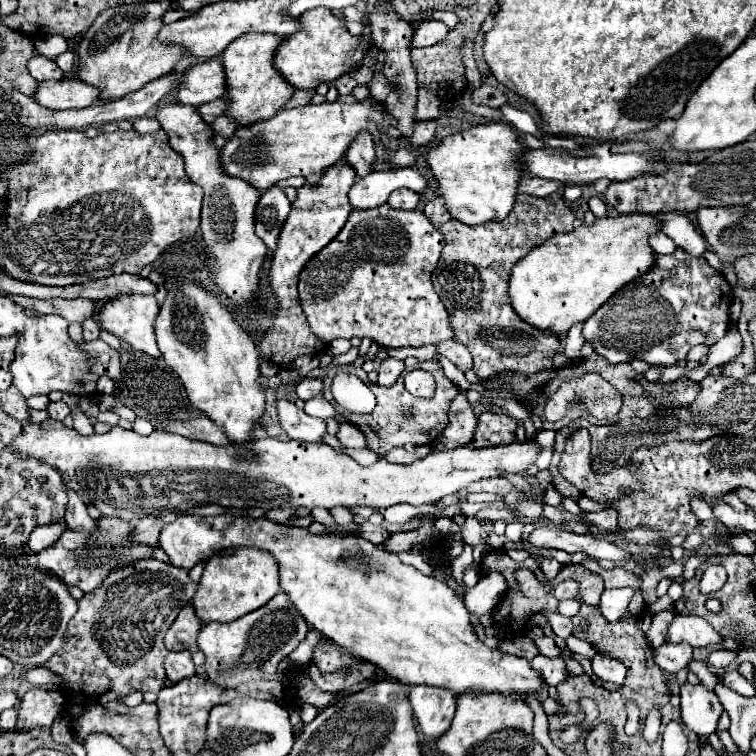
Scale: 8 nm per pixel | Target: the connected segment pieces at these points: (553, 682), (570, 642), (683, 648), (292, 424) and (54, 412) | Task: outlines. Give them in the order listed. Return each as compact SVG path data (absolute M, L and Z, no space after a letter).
M537 654L533 660L531 660L533 668L539 670L545 678L545 682L549 686L557 686L559 682L567 680L567 670L565 670L565 662L561 658L549 658L549 656L541 656Z
M575 636L567 638L565 644L567 644L567 648L571 648L573 652L579 652L579 654L583 654L583 656L587 656L587 658L591 658L593 652L595 652L595 650L589 650L589 648L587 648L587 642L583 642L583 640L575 638Z
M661 644L655 648L655 664L665 672L675 674L689 664L691 654L693 648L689 644Z
M285 398L277 400L277 418L289 438L303 442L321 442L321 436L325 434L325 420L307 416Z
M61 400L61 402L51 402L49 408L47 408L47 412L49 412L49 416L51 416L53 420L65 420L65 418L71 414L69 406L67 406L63 400Z

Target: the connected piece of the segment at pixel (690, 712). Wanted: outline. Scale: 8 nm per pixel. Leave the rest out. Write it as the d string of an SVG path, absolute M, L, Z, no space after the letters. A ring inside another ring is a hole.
M703 684L681 686L681 718L683 724L693 730L697 736L713 734L717 728L717 720L723 712L723 706L713 690L707 690Z

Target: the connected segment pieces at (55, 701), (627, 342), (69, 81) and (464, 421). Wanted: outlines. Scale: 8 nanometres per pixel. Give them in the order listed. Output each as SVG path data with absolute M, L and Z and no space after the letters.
M43 688L27 690L19 702L17 728L51 726L55 716L63 710L65 700L67 696L59 694L59 690L43 690Z
M677 248L669 256L657 256L657 264L651 272L639 280L623 286L615 292L583 326L585 340L595 348L597 354L607 358L611 364L631 362L635 358L649 362L651 366L669 366L687 358L687 352L697 344L715 344L725 336L729 328L729 306L733 302L733 290L727 280L707 264L705 258L691 258L687 252Z
M61 78L39 84L39 92L35 94L35 102L51 108L51 110L67 110L67 108L85 108L99 104L101 90L97 86L89 86L79 78Z
M459 392L453 398L451 408L449 408L449 420L451 422L449 422L447 430L433 444L435 450L451 450L451 448L471 444L471 436L475 434L477 416L475 416L473 406L469 404L469 400L463 392Z

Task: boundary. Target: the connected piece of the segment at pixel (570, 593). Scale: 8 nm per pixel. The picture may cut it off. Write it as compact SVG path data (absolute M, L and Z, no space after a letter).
M563 580L555 588L555 596L557 598L573 598L573 600L579 600L579 586L577 586L577 582L575 580Z

